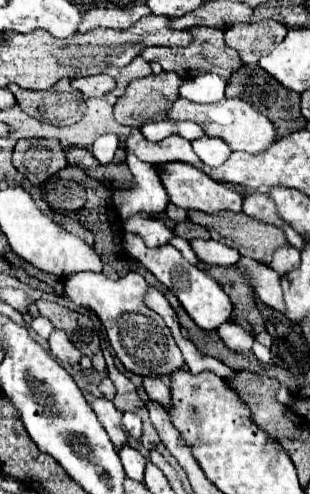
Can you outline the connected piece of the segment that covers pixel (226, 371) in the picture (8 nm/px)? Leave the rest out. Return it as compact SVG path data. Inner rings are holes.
M180 337L180 339L176 339L176 343L178 343L178 347L180 347L180 351L182 351L184 359L186 359L186 365L188 365L188 369L190 369L192 373L214 371L214 373L220 375L222 379L228 379L230 375L234 375L234 371L232 371L228 365L220 363L218 359L212 359L212 357L202 355L202 353L200 353L188 339Z

